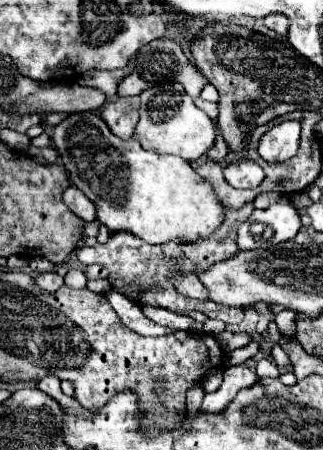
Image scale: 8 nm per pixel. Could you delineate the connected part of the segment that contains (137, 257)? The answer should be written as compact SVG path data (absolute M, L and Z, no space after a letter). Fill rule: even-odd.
M252 202L244 204L242 208L234 208L234 210L226 210L226 220L224 224L206 240L198 240L192 244L156 244L150 246L146 242L142 242L140 238L128 234L128 232L116 232L110 236L110 240L106 244L96 244L96 246L82 246L78 248L76 256L82 264L100 264L104 268L110 270L110 284L114 290L118 290L120 294L124 294L126 298L134 300L136 304L152 304L152 306L160 306L160 308L168 308L172 312L182 312L182 310L198 310L202 314L206 314L208 318L216 318L222 320L230 326L236 326L242 322L244 318L244 310L242 308L232 308L232 306L222 306L222 304L214 304L210 300L192 300L186 298L182 294L178 294L172 286L172 276L178 272L196 272L196 268L204 268L206 264L224 260L234 256L234 252L238 250L236 246L236 230L238 226L252 214L254 206ZM228 230L232 230L232 236L228 236Z

